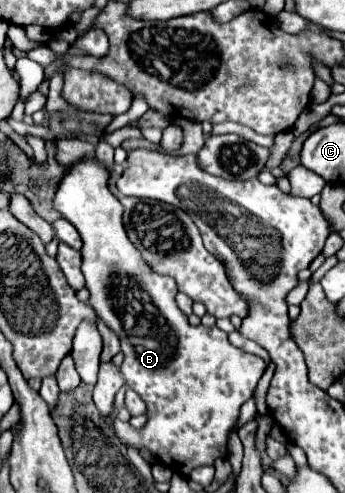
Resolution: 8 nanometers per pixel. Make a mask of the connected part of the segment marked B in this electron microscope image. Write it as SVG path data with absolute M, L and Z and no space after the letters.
M83 160L65 174L53 204L55 210L59 210L63 218L67 218L81 234L81 270L91 292L89 304L95 308L99 320L103 320L119 336L121 350L125 352L121 374L127 386L135 390L147 404L147 424L141 430L115 419L117 438L135 446L137 450L151 450L165 466L185 476L197 466L211 466L217 458L227 456L227 442L239 422L239 408L253 396L255 386L265 372L265 362L255 354L235 348L227 340L227 334L219 328L189 324L187 316L175 304L175 280L171 280L171 276L159 276L155 270L151 270L141 258L139 250L129 242L121 222L123 206L107 188L107 180L107 168L103 168L97 160Z

